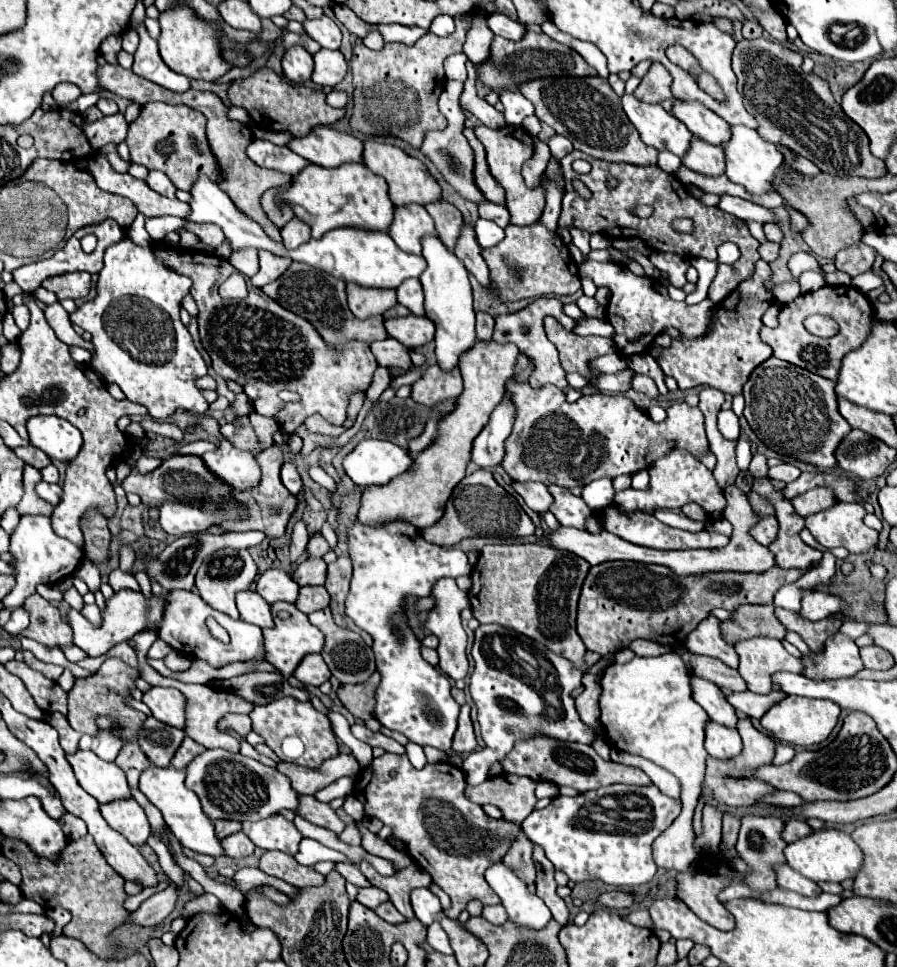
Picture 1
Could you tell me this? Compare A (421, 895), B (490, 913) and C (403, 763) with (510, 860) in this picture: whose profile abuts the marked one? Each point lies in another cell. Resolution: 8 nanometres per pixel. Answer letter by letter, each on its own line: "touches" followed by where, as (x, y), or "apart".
A: apart
B: apart
C: touches (510, 847)

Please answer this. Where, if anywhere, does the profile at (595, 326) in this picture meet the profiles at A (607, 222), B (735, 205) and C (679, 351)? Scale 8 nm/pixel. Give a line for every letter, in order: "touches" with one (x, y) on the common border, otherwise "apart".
A: apart
B: apart
C: apart

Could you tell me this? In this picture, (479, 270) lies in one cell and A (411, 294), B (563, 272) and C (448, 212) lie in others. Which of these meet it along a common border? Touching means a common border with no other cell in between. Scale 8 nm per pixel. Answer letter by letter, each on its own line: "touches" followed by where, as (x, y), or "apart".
A: apart
B: touches (488, 268)
C: touches (458, 237)

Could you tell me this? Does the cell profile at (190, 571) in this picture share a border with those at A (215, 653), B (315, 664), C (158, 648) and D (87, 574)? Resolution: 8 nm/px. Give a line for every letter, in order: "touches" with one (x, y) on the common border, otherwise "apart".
A: touches (181, 589)
B: apart
C: apart
D: apart

